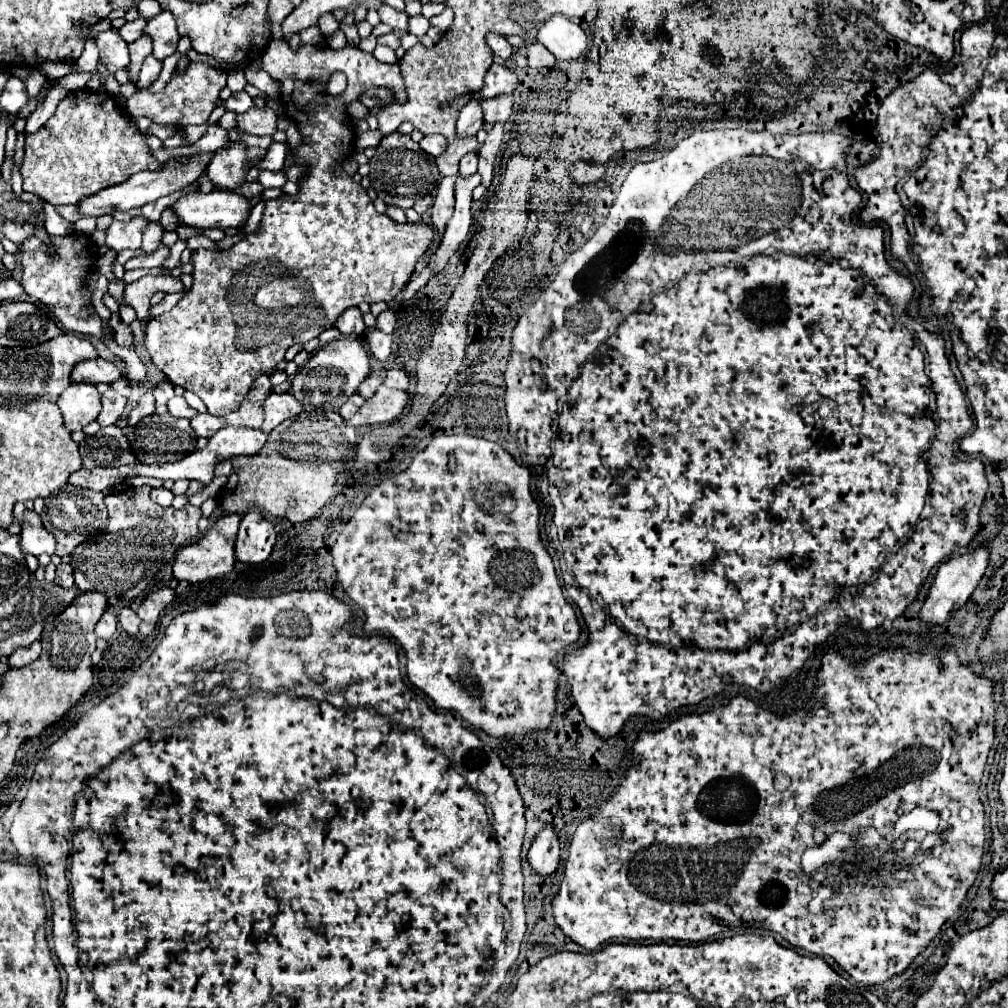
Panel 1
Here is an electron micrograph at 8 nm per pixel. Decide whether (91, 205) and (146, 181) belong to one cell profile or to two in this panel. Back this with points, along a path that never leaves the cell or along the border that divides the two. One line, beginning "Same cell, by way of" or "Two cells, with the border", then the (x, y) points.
Same cell, by way of (133, 183)

